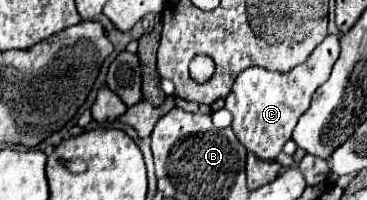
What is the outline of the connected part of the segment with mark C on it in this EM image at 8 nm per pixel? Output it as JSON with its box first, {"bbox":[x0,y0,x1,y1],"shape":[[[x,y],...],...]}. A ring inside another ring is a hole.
{"bbox":[225,34,339,158],"shape":[[[327,34],[303,64],[285,74],[269,72],[265,68],[243,70],[237,76],[229,96],[225,98],[225,108],[233,114],[231,128],[239,142],[257,158],[275,158],[283,150],[283,144],[291,138],[291,132],[301,114],[305,114],[309,108],[313,92],[325,82],[325,78],[329,78],[339,52],[339,36]]]}

